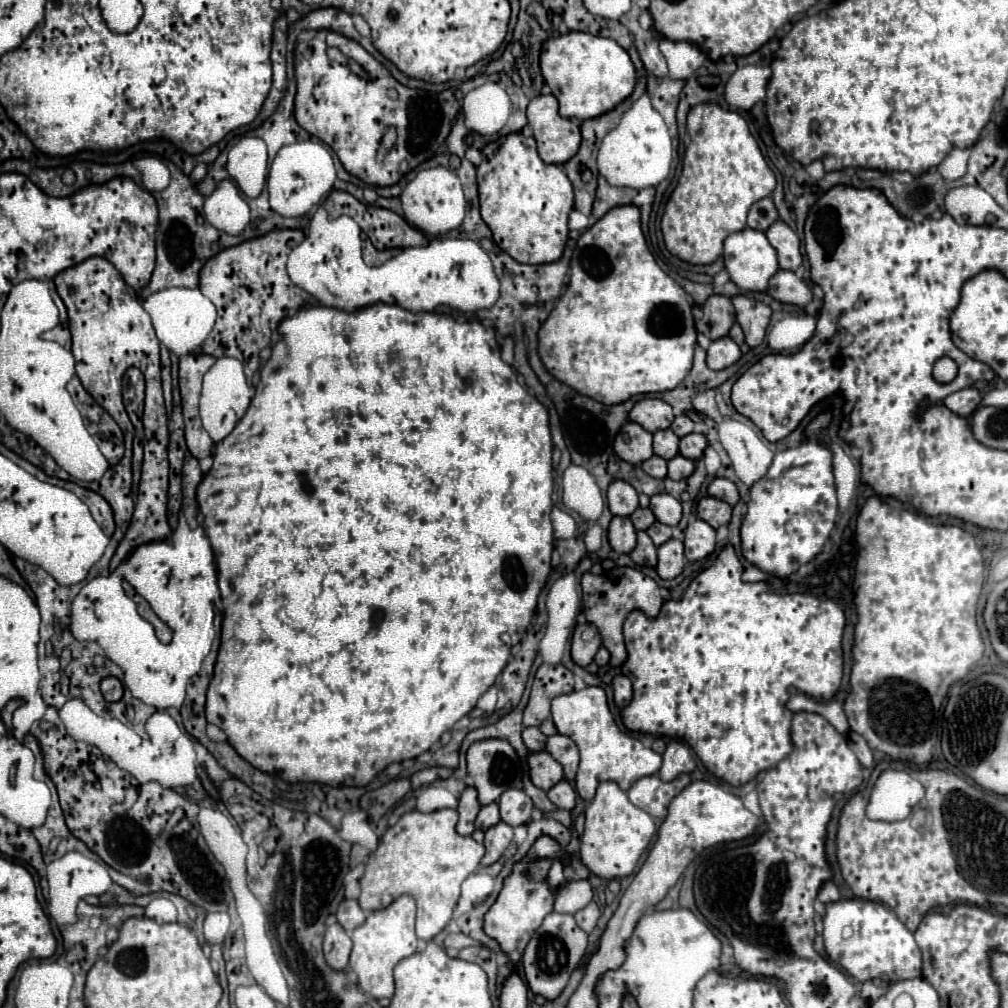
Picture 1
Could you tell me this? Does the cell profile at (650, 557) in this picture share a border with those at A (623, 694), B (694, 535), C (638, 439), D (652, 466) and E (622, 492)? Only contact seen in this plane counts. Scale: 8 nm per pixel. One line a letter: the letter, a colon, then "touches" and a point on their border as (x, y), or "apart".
A: apart
B: apart
C: apart
D: apart
E: apart

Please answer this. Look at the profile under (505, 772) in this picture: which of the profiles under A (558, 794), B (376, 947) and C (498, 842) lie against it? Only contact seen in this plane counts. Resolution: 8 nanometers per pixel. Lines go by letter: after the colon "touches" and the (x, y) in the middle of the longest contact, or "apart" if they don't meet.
A: apart
B: apart
C: apart

